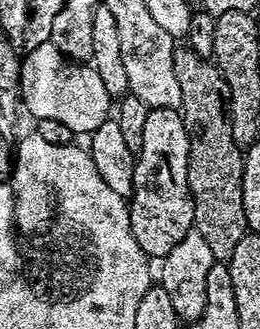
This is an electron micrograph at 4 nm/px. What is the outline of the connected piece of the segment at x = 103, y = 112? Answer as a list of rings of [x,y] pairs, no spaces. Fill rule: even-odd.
[[[52,41],[26,51],[22,57],[18,87],[21,100],[25,103],[26,110],[33,115],[34,121],[63,122],[63,126],[67,126],[67,130],[74,134],[92,134],[111,116],[111,98],[98,72],[92,65],[64,56]]]

